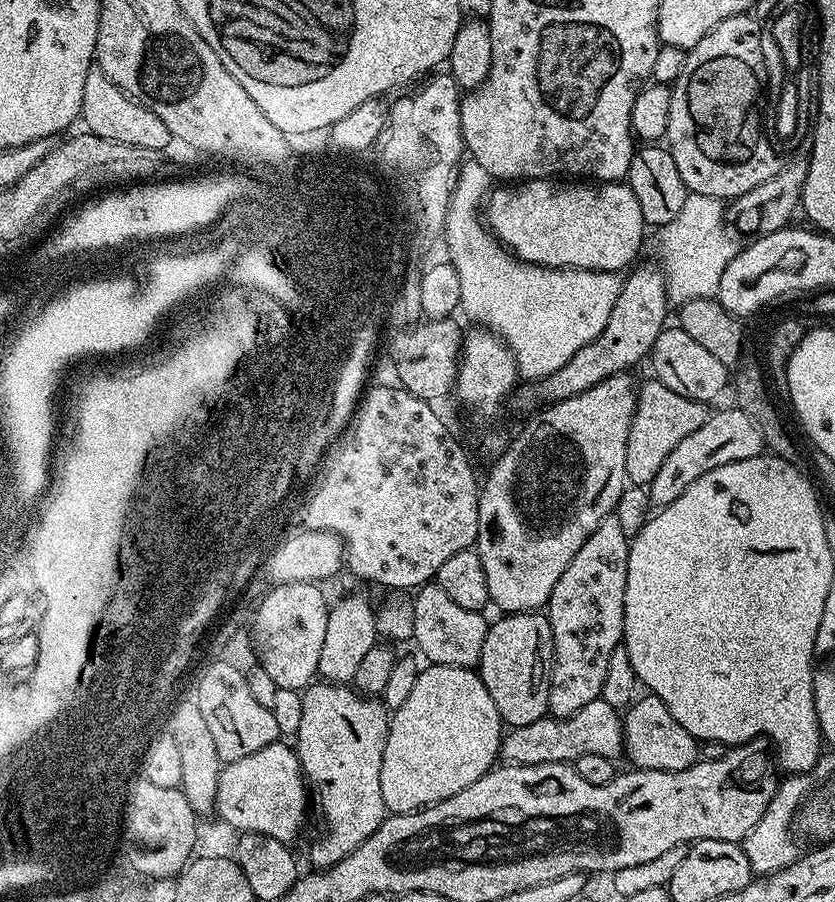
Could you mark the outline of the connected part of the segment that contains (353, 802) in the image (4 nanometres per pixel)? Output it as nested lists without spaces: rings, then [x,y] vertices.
[[[313,682],[303,693],[302,722],[298,725],[294,737],[294,751],[304,771],[304,779],[314,797],[314,804],[320,807],[324,820],[328,823],[328,836],[320,840],[320,848],[308,852],[311,867],[316,870],[327,870],[346,858],[386,819],[386,809],[382,798],[382,758],[386,750],[389,709],[376,698],[365,698],[361,693],[343,684]]]

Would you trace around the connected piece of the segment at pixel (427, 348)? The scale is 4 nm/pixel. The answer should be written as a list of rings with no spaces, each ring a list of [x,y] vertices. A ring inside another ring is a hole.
[[[455,319],[428,320],[411,330],[401,330],[392,340],[392,360],[396,363],[399,387],[429,402],[451,397],[460,369],[462,331]]]

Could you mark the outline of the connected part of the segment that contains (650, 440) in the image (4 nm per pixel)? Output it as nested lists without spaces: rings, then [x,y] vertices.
[[[648,378],[645,384],[639,385],[636,394],[636,413],[632,415],[632,425],[628,434],[626,446],[626,466],[624,475],[633,485],[646,486],[658,474],[662,462],[666,462],[670,450],[694,434],[702,422],[710,415],[710,408],[705,401],[687,400],[682,394],[674,394],[670,386],[662,386],[662,382],[655,378]]]

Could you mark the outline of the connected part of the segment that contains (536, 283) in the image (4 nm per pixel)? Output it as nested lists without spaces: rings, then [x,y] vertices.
[[[468,158],[463,161],[457,176],[457,185],[449,198],[442,240],[448,243],[447,259],[454,270],[458,270],[458,283],[462,286],[462,312],[470,319],[477,320],[480,323],[477,325],[495,332],[507,344],[516,361],[517,373],[523,379],[525,376],[531,382],[539,382],[554,374],[554,370],[562,370],[562,366],[566,366],[566,362],[570,362],[570,358],[574,358],[574,354],[578,354],[582,346],[594,342],[594,338],[602,334],[610,318],[610,310],[614,310],[614,302],[618,302],[622,280],[615,272],[548,268],[517,259],[482,223],[480,211],[493,184],[493,177],[488,175],[483,166],[478,166],[476,160]]]

